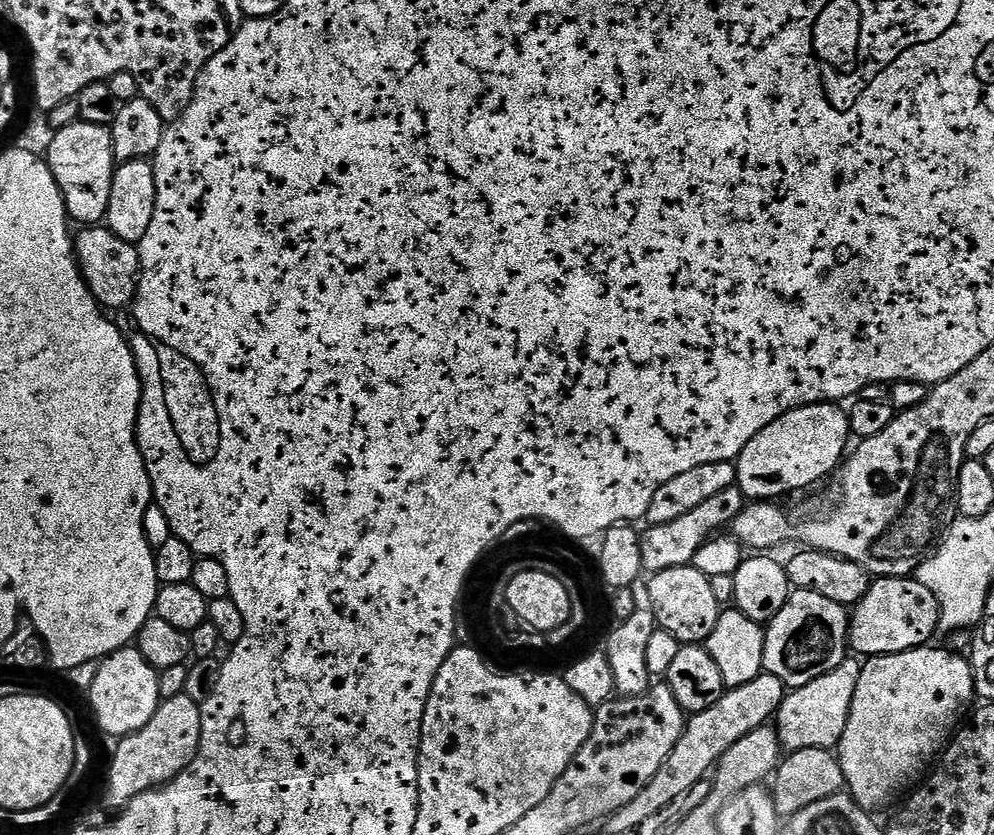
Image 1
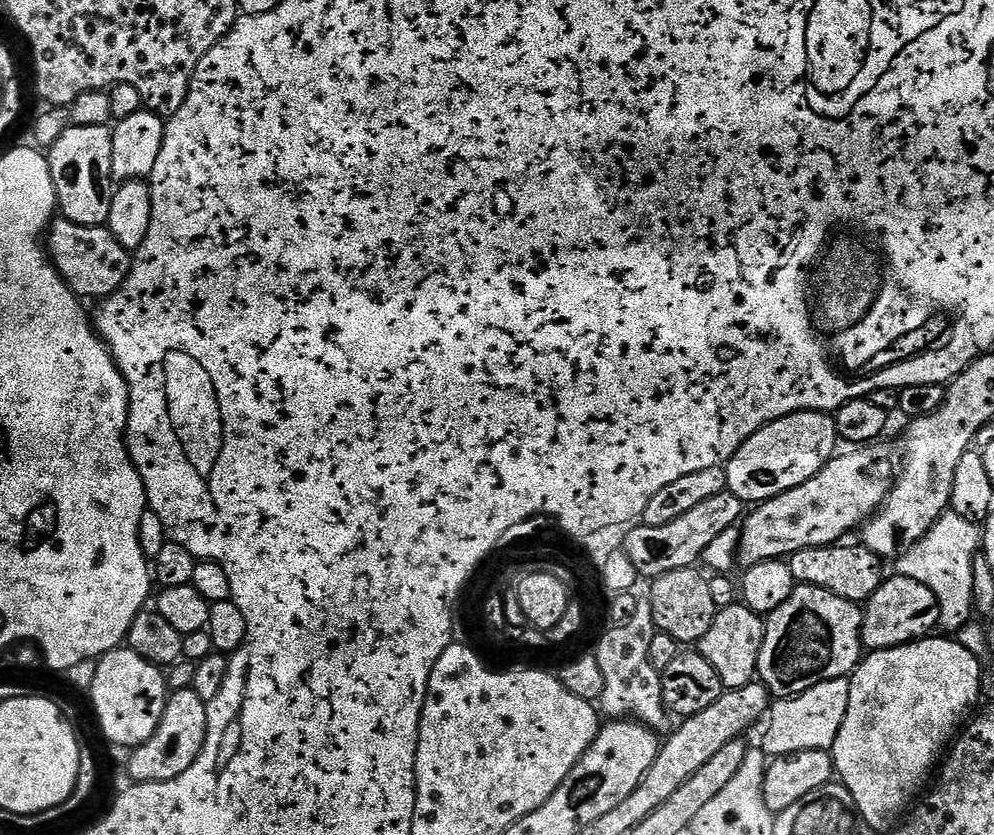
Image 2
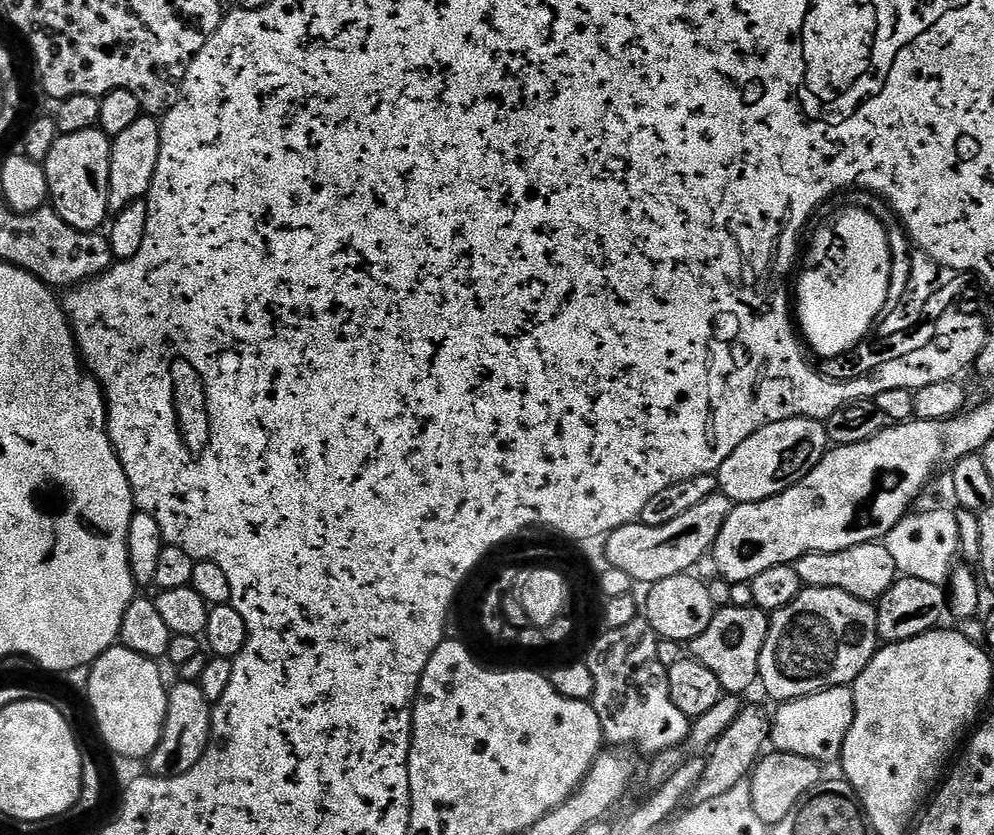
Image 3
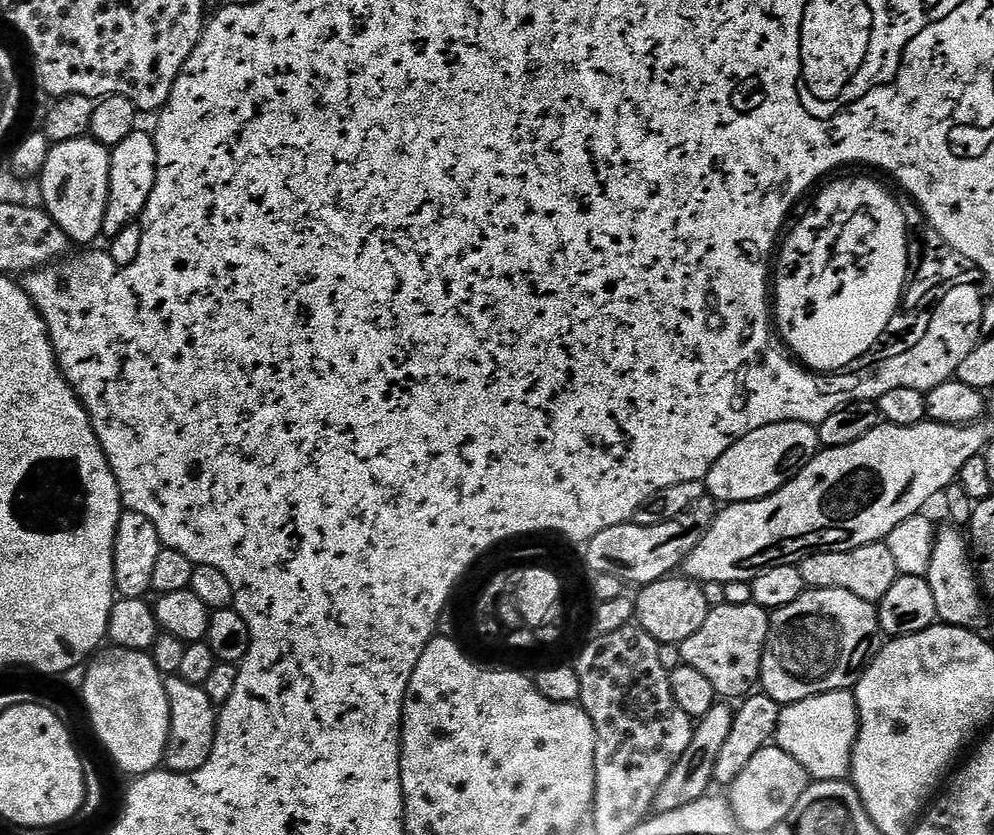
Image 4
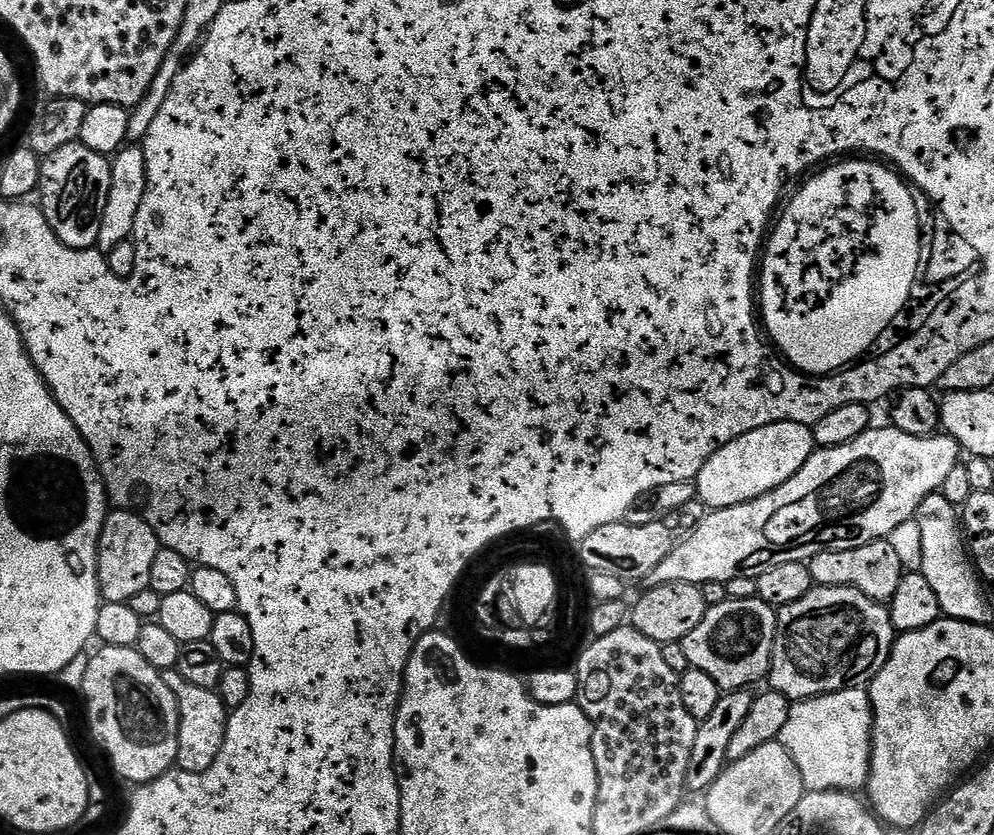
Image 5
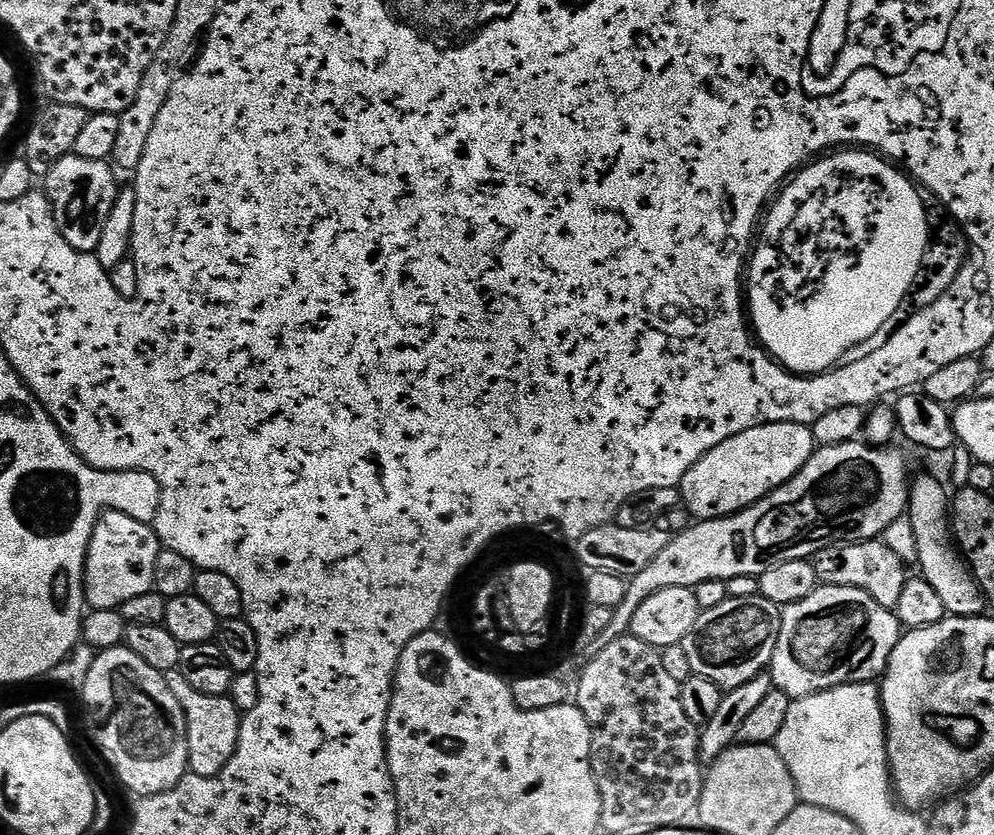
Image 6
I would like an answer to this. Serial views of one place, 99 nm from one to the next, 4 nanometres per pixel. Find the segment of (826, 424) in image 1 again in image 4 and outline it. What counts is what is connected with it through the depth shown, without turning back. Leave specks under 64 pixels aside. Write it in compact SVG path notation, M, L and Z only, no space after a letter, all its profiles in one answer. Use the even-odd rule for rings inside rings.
M778 422L746 434L714 466L706 477L706 492L709 497L721 500L721 505L741 504L761 500L774 494L786 482L790 482L821 451L820 434L815 424L806 422Z

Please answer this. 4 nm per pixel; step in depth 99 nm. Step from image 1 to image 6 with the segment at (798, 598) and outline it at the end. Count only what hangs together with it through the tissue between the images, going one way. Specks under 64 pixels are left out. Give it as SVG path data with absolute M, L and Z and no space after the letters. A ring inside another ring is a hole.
M818 586L802 602L787 605L780 613L780 633L770 671L775 691L793 698L824 692L843 684L866 684L883 677L888 668L890 654L898 646L902 625L893 609L878 606L870 594L846 586Z

